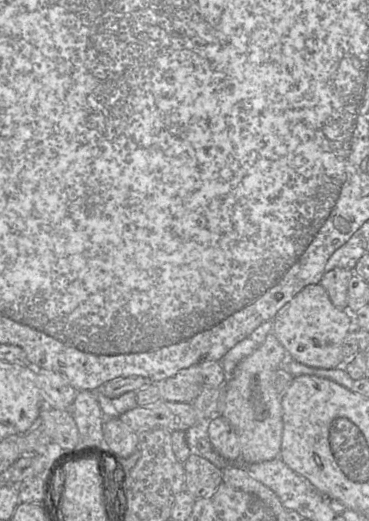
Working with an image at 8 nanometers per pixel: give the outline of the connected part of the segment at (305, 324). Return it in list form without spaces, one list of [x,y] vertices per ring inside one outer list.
[[[310,284],[285,304],[273,319],[273,333],[283,345],[288,356],[304,365],[332,369],[346,362],[343,342],[353,330],[353,315],[346,309],[333,305],[321,284]]]

